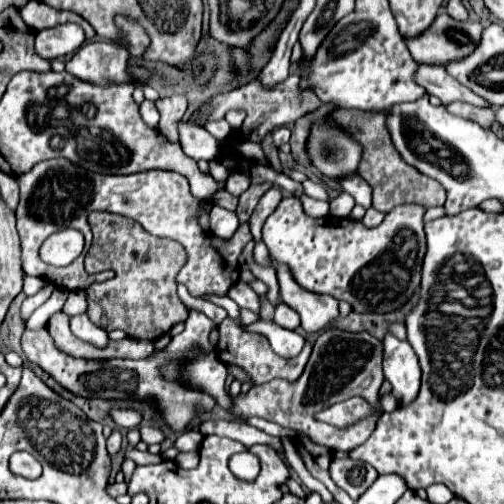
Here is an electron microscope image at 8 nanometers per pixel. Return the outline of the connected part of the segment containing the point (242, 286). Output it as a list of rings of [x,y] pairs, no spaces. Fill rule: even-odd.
[[[243,281],[235,283],[229,289],[227,297],[231,297],[239,307],[245,307],[245,309],[251,309],[251,311],[259,313],[259,297],[257,297],[257,293],[247,283],[243,283]]]

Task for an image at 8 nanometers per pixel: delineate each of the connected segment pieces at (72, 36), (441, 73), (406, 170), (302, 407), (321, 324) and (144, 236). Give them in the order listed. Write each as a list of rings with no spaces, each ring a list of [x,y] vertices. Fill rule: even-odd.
[[[63,23],[36,32],[34,46],[43,59],[55,59],[77,51],[85,43],[85,33],[77,23]]]
[[[421,63],[417,67],[417,71],[413,73],[413,79],[415,79],[417,85],[425,87],[425,91],[429,95],[439,97],[443,105],[449,105],[453,101],[465,101],[465,103],[471,103],[471,105],[477,105],[477,107],[489,107],[489,103],[485,103],[485,99],[477,97],[473,91],[469,91],[467,87],[457,83],[445,71],[445,67]]]
[[[337,109],[333,115],[339,123],[343,123],[343,127],[351,129],[351,135],[365,147],[359,175],[373,189],[373,199],[371,199],[373,209],[387,213],[395,205],[405,205],[405,203],[417,203],[417,205],[423,205],[425,209],[445,203],[445,189],[439,183],[435,183],[433,179],[421,175],[415,167],[407,165],[399,157],[399,153],[393,149],[391,137],[385,129],[385,115],[383,113],[373,115],[373,113],[365,113],[365,111],[357,111],[357,109]]]
[[[327,327],[315,341],[313,353],[309,357],[309,363],[305,365],[305,371],[301,373],[301,379],[289,383],[285,379],[273,379],[265,385],[253,385],[247,393],[241,393],[237,399],[233,399],[233,415],[235,417],[263,417],[267,421],[279,423],[283,427],[289,427],[297,433],[307,435],[313,439],[313,443],[329,447],[331,451],[349,451],[369,439],[369,435],[375,429],[377,417],[379,417],[379,387],[385,381],[383,369],[383,351],[381,341],[375,339],[369,333],[349,333],[339,327]],[[351,397],[365,397],[365,401],[373,407],[373,413],[365,419],[359,419],[349,429],[337,429],[327,423],[319,423],[313,419],[313,413],[351,399]]]
[[[273,257],[271,267],[277,271],[281,301],[299,313],[301,327],[305,331],[321,331],[339,315],[337,299],[331,295],[313,295],[311,291],[305,291],[299,283],[295,283],[293,275],[289,275],[289,267],[277,267]]]
[[[90,213],[88,221],[93,240],[85,255],[85,271],[101,273],[113,269],[115,272],[115,279],[91,285],[91,321],[105,331],[123,329],[133,339],[149,341],[159,339],[175,323],[185,321],[189,309],[175,291],[175,275],[185,263],[185,249],[171,239],[145,233],[135,221],[121,215]]]

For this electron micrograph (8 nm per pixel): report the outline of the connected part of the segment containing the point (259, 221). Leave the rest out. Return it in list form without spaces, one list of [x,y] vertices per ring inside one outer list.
[[[271,187],[271,189],[261,197],[261,201],[257,203],[257,207],[255,207],[255,211],[253,211],[251,219],[249,219],[249,227],[251,227],[251,235],[253,235],[255,243],[261,239],[261,227],[263,227],[265,219],[277,209],[277,205],[281,203],[281,199],[283,199],[281,189],[279,189],[279,187]]]

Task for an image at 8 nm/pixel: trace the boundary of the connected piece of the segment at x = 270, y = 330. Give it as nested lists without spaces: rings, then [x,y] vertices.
[[[263,319],[257,321],[257,323],[253,323],[249,329],[255,329],[257,333],[265,333],[265,337],[267,337],[269,343],[271,343],[271,349],[273,349],[277,355],[285,357],[285,359],[297,357],[297,355],[301,353],[303,345],[305,345],[305,339],[303,339],[297,331],[281,329],[281,327],[273,325],[273,323],[269,323],[269,321],[263,321]]]

